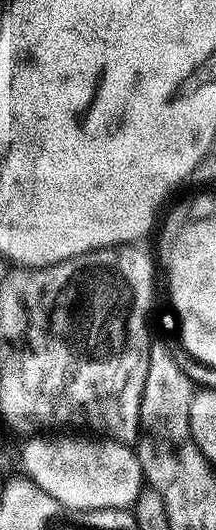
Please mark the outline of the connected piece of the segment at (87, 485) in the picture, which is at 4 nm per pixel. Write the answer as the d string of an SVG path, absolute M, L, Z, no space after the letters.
M58 435L61 435L58 439L29 437L22 442L25 443L21 447L21 467L25 470L22 472L31 482L37 483L43 493L51 493L55 501L70 511L132 508L143 489L141 466L132 446L100 437Z

